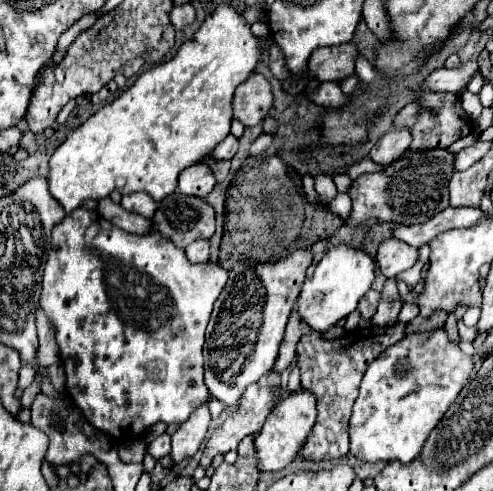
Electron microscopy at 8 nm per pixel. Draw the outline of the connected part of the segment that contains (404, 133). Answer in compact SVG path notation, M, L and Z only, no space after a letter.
M391 126L391 130L385 132L381 136L381 140L377 140L377 144L373 146L369 156L377 164L389 164L389 162L397 160L409 148L409 140L411 140L409 128Z

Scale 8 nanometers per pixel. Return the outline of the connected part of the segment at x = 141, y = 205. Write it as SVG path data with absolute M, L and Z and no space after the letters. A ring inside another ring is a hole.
M143 192L139 194L133 194L133 196L123 196L121 198L121 206L129 212L135 212L139 216L145 216L145 218L153 218L153 212L157 208L157 204L153 202L153 198L145 196Z

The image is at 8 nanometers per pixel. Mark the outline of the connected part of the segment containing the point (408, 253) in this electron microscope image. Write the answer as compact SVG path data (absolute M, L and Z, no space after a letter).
M389 238L379 244L377 264L387 278L397 278L401 272L415 266L417 260L419 260L419 250L413 248L411 244L405 244L403 240Z

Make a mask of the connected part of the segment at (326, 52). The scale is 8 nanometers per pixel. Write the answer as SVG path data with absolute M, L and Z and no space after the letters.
M353 42L317 48L309 58L309 76L321 82L341 82L355 72L359 48Z

